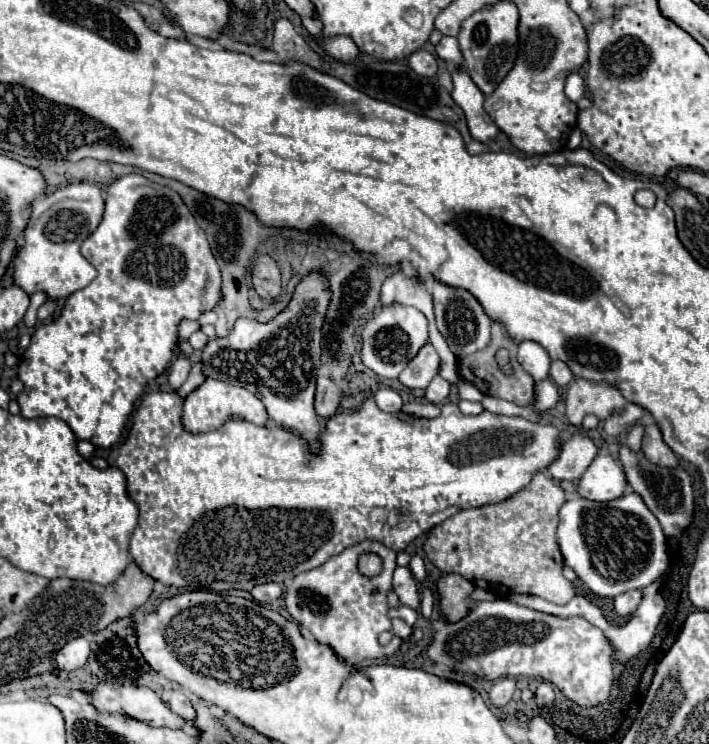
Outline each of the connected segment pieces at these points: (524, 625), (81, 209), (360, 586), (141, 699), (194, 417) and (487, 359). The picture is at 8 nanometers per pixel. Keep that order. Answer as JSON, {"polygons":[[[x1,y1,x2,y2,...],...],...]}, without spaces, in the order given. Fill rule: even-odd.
{"polygons":[[[492,600,492,602,476,602,466,618,458,622,448,622,438,618,432,622,432,642,426,648,426,654,432,662,448,666,454,672,474,674,484,680,498,680,506,676,524,676,546,680,558,686,558,690,582,708,592,708,608,702,614,684,614,646,606,642,606,636,598,626,592,626,584,618,558,618,552,614,542,614,528,606,514,604,510,600]],[[74,182,36,198,24,230,24,246,14,258,14,284,26,294,44,292,50,298,68,298,72,292,86,288,96,278,96,270,80,254,80,244,96,230,102,214,102,190,92,182]],[[364,540,360,544,346,548,342,554,330,558,322,566,294,576,292,584,284,592,286,608,290,616,298,624,306,626,318,642,332,646,340,658,348,660,354,666,362,660,392,656,400,648,402,638,394,636,390,644,380,646,378,636,386,630,388,632,392,630,386,596,392,590,394,570,396,570,396,552,380,542],[362,554,376,554,382,558,382,572,378,576,364,576,358,570,358,560]],[[102,682,90,692,92,704,104,712,118,712,140,722,146,722,156,728,180,728,186,724,178,714,174,714,166,702,158,698,158,694,150,688,142,686,116,686]],[[208,378,202,386,198,386,194,392,190,392,186,396,182,424,186,426,186,432,190,432,190,434,204,434,204,432,216,430,218,426,226,424,232,416,240,416,240,418,254,422,254,424,266,424,266,420,268,420,264,404,252,392,238,388,238,386,230,386,220,380]],[[496,324,496,336,492,338,490,346,486,350,480,350,472,356,466,356,466,358,460,358,458,360,458,366,460,366,460,376,466,378,468,382,472,382,474,386,478,386,484,394,490,394,490,396,496,396,496,398,502,398,502,400,508,400,508,402,514,402,518,406,528,406,532,404,534,400,534,380,530,378,530,374,526,374,522,370,522,366,516,362,516,350,518,350,518,344,514,340,510,340,504,332,502,332,502,326],[500,348,506,348,510,352,510,366,512,366,512,374,504,374,500,364,496,362,496,352]]]}

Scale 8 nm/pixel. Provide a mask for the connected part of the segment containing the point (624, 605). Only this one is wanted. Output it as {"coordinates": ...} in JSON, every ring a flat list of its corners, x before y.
{"coordinates":[[630,590,624,592,616,598,616,612,620,616,628,616,638,608,638,602,642,602,642,592,640,590]]}

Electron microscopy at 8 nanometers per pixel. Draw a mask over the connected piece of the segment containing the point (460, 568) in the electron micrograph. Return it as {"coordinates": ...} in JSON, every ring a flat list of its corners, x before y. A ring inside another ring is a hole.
{"coordinates":[[538,472,530,480,530,486,524,486,518,494,506,498,506,502,460,510,446,522,434,526,424,542,424,552,440,572,460,574,478,588,488,588,494,590,496,594,534,594,554,604,566,604,570,602,570,598,574,598,576,592,574,584,562,576,564,562,556,542,558,510,562,502,564,490,556,486,554,480,548,478,548,474]]}

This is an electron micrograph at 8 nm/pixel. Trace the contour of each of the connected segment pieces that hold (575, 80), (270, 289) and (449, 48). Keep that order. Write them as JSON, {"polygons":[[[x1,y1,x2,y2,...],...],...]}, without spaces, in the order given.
{"polygons":[[[570,74,566,80,566,86,568,86,568,98,572,102,578,102,584,96,584,82,580,74]],[[258,256,254,260,252,268,252,284,260,298,274,302,282,294,282,282,280,282,280,270,276,262,270,256]],[[444,36,438,44,436,44,436,52,440,58,444,58,446,62,460,66,462,64,462,52,458,46,458,40,454,36]]]}

